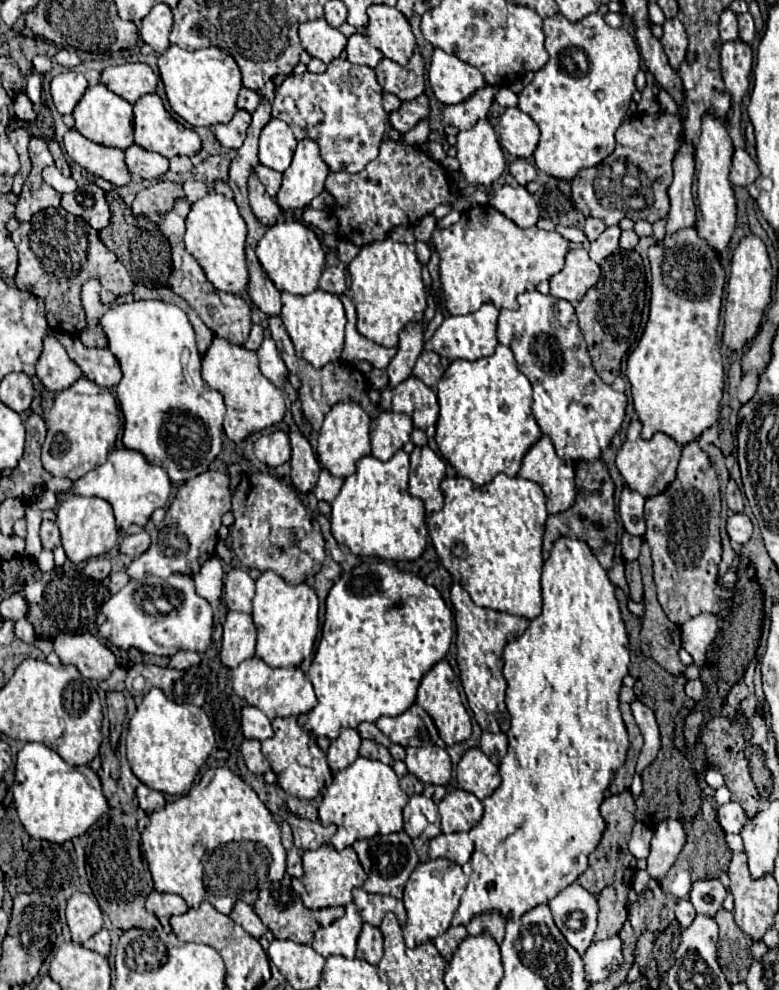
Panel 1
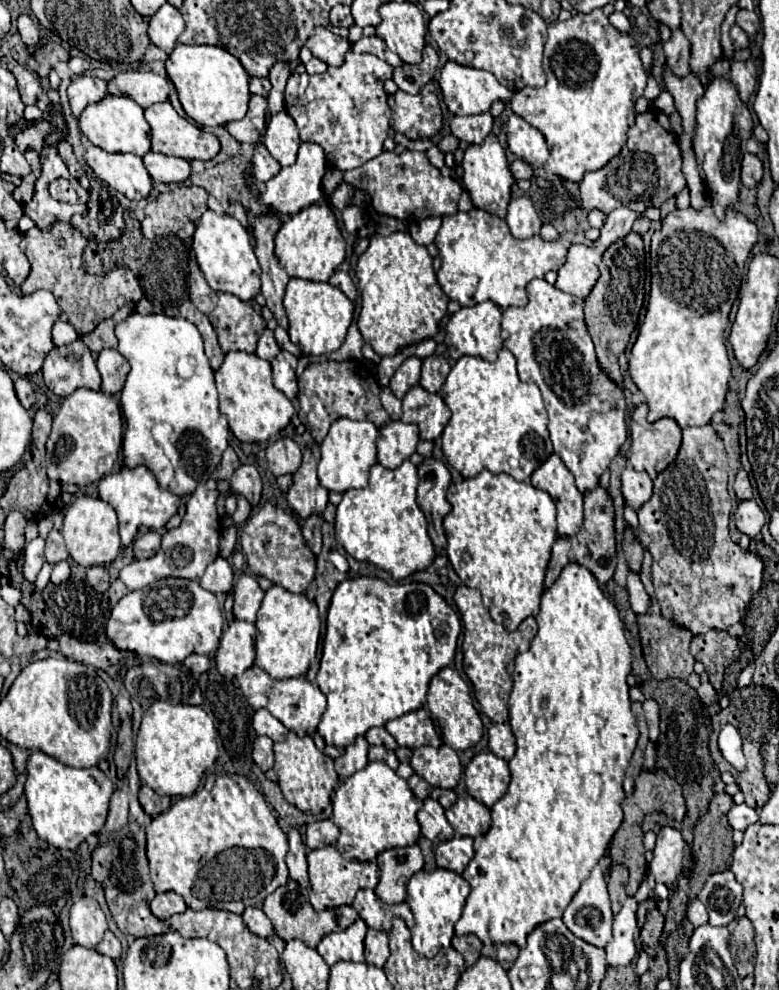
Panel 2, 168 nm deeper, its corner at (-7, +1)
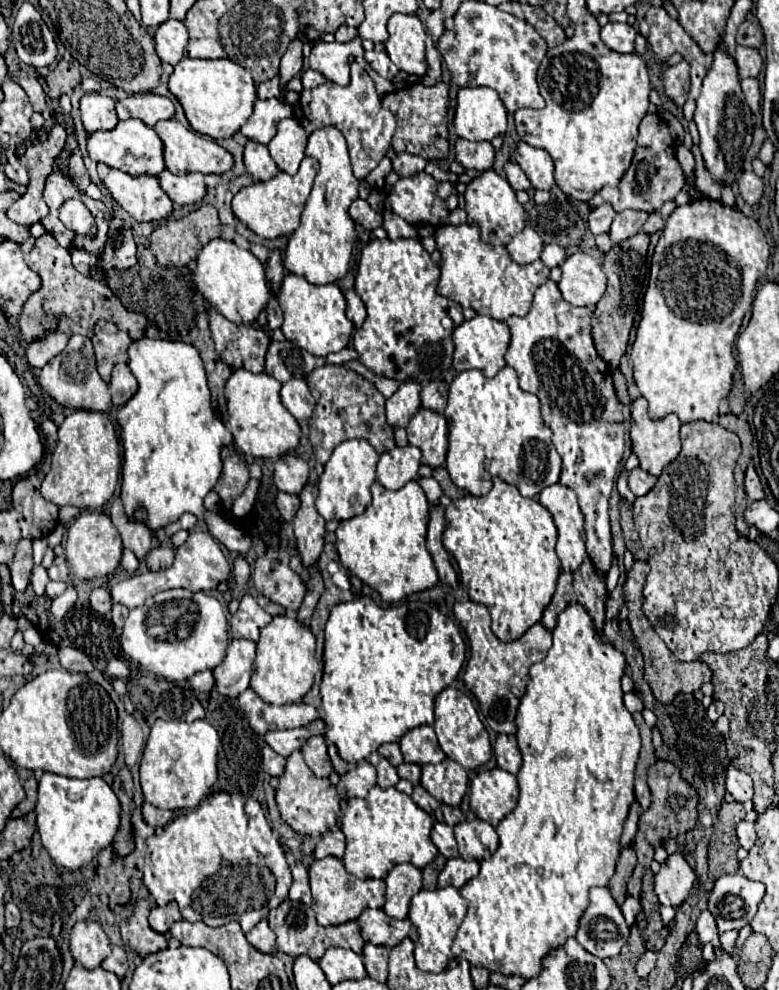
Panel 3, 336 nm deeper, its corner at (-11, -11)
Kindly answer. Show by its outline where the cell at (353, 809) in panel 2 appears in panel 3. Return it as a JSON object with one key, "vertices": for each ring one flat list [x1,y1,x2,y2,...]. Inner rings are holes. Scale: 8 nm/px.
{"vertices":[[374,785,368,793,368,799,354,797,344,809,342,831,346,835,346,871,360,879,384,879,390,867,398,863,412,861,422,869,438,855,438,849,430,841,432,825,432,817,422,811,406,793,398,791,396,787,382,789]]}

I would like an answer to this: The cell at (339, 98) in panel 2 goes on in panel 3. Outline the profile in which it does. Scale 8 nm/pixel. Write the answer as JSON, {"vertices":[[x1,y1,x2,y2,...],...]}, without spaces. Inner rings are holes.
{"vertices":[[357,62,350,64,350,85,340,86,326,81,314,89,304,89,298,103,294,105,294,119,300,121,306,135,312,135,312,131,322,127,336,127,344,135,356,179,364,179,372,169,376,169,376,165,390,149,396,119,388,109,382,109,382,101,376,93,374,81]]}

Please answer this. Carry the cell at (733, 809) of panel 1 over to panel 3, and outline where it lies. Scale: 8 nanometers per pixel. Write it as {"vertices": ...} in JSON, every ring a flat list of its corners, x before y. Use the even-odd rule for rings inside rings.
{"vertices":[[740,821,736,825,736,835,738,835,738,841,744,849,750,849,754,843,756,843,756,831,754,831,754,823,752,821]]}

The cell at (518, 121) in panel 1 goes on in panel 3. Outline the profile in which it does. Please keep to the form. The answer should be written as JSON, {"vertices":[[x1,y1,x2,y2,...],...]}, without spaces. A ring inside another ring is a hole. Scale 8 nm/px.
{"vertices":[[520,141,516,147,516,163,528,175,534,189,550,189,554,185,554,163,544,149]]}

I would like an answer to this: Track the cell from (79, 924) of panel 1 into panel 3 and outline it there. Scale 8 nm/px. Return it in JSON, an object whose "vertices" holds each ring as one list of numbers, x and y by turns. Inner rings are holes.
{"vertices":[[84,919,72,927,70,951,78,963,86,969,94,969,110,955,110,939,100,923]]}

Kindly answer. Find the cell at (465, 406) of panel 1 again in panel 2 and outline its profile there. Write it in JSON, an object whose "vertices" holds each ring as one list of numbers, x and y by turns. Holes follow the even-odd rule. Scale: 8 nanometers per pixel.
{"vertices":[[502,349,496,361,460,357,448,373,440,397,452,411,442,431,442,451,462,477,472,479,482,469,488,469,492,473,508,473,516,481,526,481,552,455,548,415,540,389,518,379,516,359,508,349]]}

